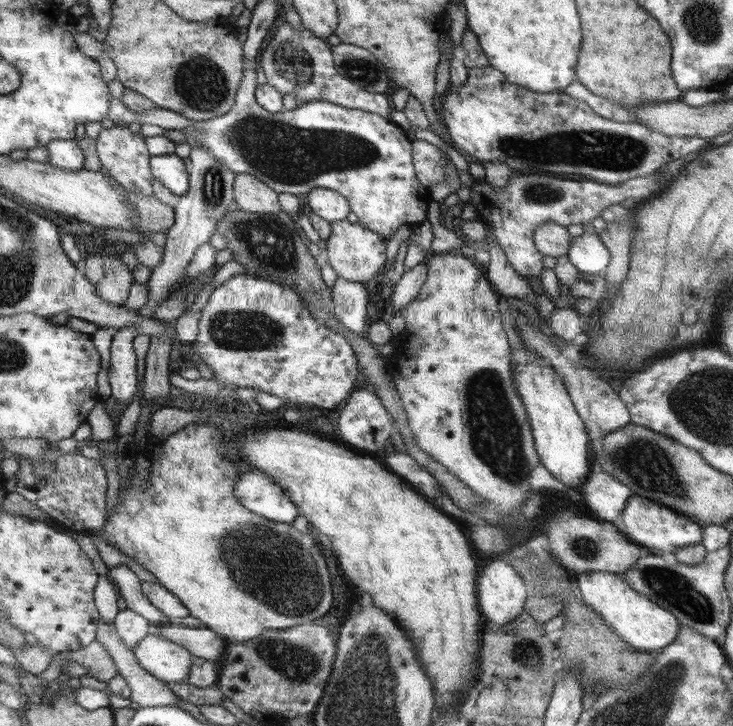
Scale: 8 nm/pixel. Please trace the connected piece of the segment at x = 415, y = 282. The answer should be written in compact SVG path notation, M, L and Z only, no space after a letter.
M422 262L410 270L404 270L402 277L393 285L390 306L394 308L394 316L400 316L408 302L414 302L427 277L427 265Z

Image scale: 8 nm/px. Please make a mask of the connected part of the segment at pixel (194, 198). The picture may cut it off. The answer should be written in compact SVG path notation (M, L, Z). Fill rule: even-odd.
M191 146L190 152L190 191L184 197L178 198L175 206L174 224L170 226L163 248L162 262L152 267L152 274L146 282L149 299L146 304L138 310L142 317L154 319L154 307L162 303L170 296L172 290L180 286L186 279L184 269L194 259L194 253L202 244L208 242L216 234L216 224L224 218L224 214L234 208L235 197L233 194L233 182L237 175L234 170L220 164L206 148L202 146Z

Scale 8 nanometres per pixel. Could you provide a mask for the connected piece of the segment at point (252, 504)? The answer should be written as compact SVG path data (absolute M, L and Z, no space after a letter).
M260 470L246 471L234 481L234 496L242 505L268 520L292 524L300 509L288 492L274 484L272 476Z

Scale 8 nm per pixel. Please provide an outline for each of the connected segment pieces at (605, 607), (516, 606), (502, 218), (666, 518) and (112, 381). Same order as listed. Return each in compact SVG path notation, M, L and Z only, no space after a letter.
M606 572L583 573L577 576L577 583L583 602L610 628L614 628L614 632L632 648L657 653L677 638L681 621L668 609L661 608L656 602L649 600L649 597L632 588L620 575Z
M486 559L478 576L478 601L489 626L502 626L525 612L528 596L521 574L503 560Z
M664 167L646 176L628 179L624 183L611 186L592 180L574 180L555 178L550 174L530 174L513 171L510 174L508 188L494 188L485 179L474 181L474 184L463 191L465 200L474 205L480 222L488 225L490 234L482 241L469 242L471 247L488 250L488 243L494 241L502 247L504 255L508 257L512 268L520 276L530 276L530 280L540 280L544 270L544 254L536 247L533 240L534 231L538 225L554 221L564 226L570 224L592 223L594 218L602 215L602 210L610 204L618 204L629 198L636 200L648 199L660 190L664 190L670 183L672 176L660 175Z
M633 494L628 499L616 525L621 532L625 533L625 536L629 537L629 540L633 541L633 544L642 546L649 552L662 550L667 553L676 553L679 549L692 547L703 540L701 524L696 523L684 513L679 513L666 505L640 495Z
M124 326L114 332L107 379L111 394L124 406L132 402L132 396L140 388L140 360L134 352L133 339L138 336L138 326Z

